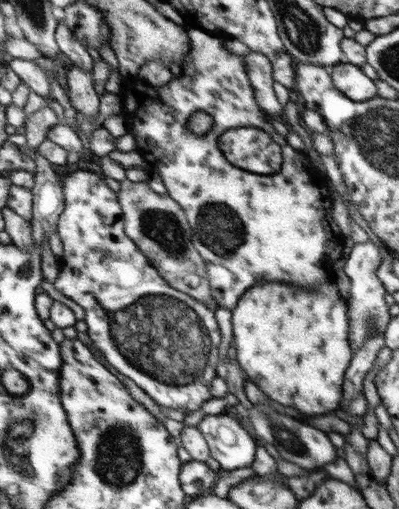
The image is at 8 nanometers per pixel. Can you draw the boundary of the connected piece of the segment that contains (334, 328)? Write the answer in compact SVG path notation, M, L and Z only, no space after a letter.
M332 278L315 285L314 291L302 291L282 283L266 283L250 288L232 311L233 339L237 361L248 377L276 403L306 415L327 414L339 409L343 397L343 381L353 353L348 345L347 307L340 299Z

